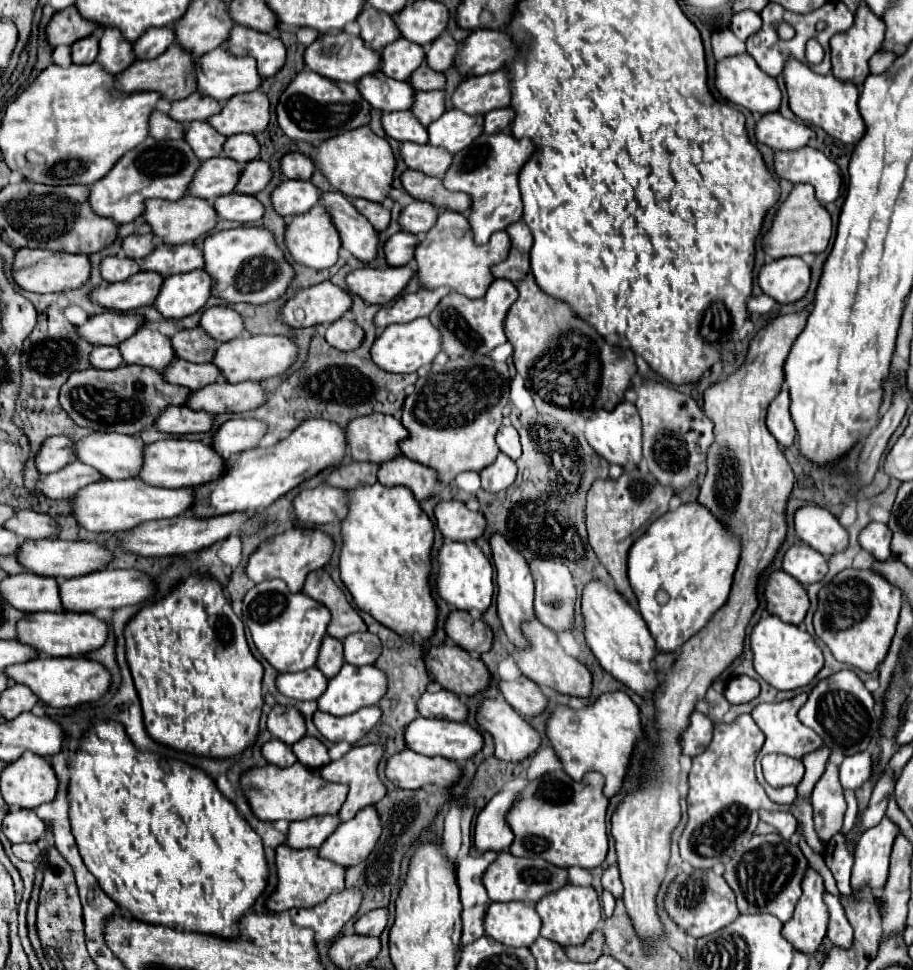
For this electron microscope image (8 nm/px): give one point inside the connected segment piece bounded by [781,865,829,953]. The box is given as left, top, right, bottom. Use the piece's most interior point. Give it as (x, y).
(807, 927)

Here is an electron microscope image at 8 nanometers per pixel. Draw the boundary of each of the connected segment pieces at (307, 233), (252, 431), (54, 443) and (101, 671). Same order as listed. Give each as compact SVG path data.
M321 203L313 205L307 213L293 217L293 221L285 229L285 247L291 253L291 257L303 267L329 269L337 263L337 257L339 257L337 253L339 253L339 247L341 247L339 233L337 233L335 225L331 223L331 217L327 215L327 211Z
M229 419L213 433L211 447L223 459L233 459L241 451L253 449L263 435L265 425L257 419Z
M47 437L35 455L39 473L53 473L73 459L73 441L67 437Z
M35 657L27 663L9 665L5 669L5 675L13 683L27 685L49 707L75 707L87 701L97 701L107 691L111 681L109 671L101 663L89 661L85 657Z

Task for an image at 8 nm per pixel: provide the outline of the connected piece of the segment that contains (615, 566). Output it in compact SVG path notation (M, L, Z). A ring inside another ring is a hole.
M637 467L633 471L623 471L619 479L597 479L587 493L587 531L589 543L599 557L599 561L607 567L609 575L615 581L615 589L625 595L625 599L637 607L637 599L627 579L627 553L633 541L643 533L639 531L651 515L673 497L673 489L663 487L651 473L641 473Z

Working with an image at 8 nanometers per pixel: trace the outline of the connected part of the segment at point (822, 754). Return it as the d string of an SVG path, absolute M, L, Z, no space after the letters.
M819 747L817 751L811 751L811 753L807 753L807 755L801 759L803 765L805 765L805 777L803 777L803 781L797 785L799 797L805 797L805 799L811 797L811 791L813 791L815 783L819 781L819 777L821 777L823 771L825 771L827 759L829 759L829 749L827 749L827 747Z

